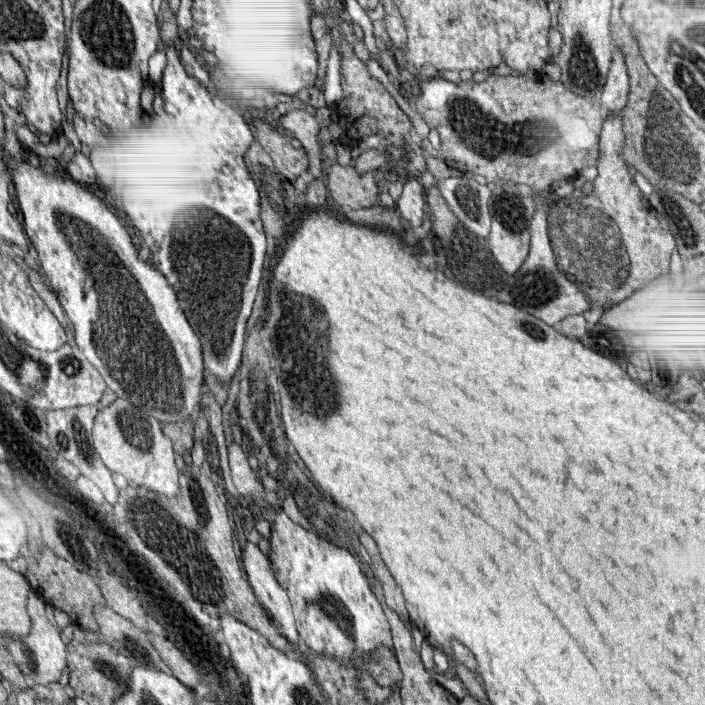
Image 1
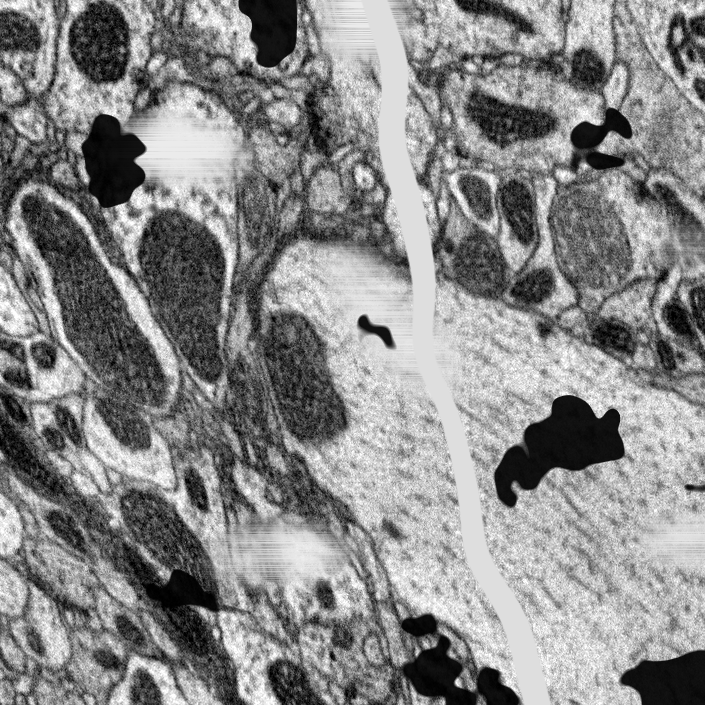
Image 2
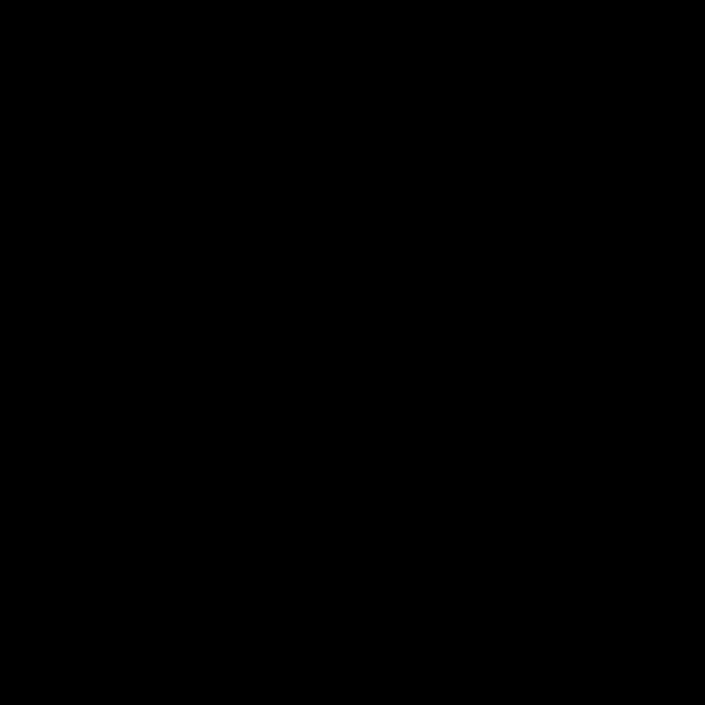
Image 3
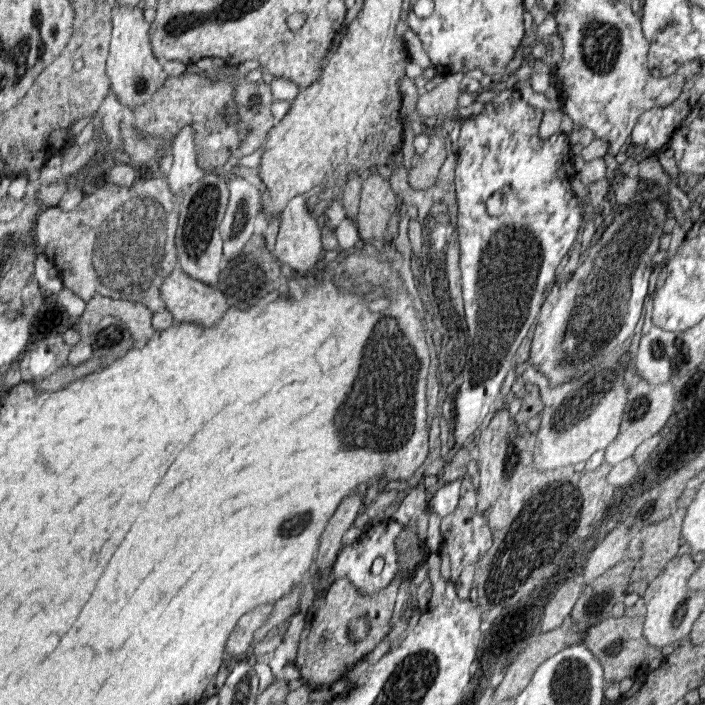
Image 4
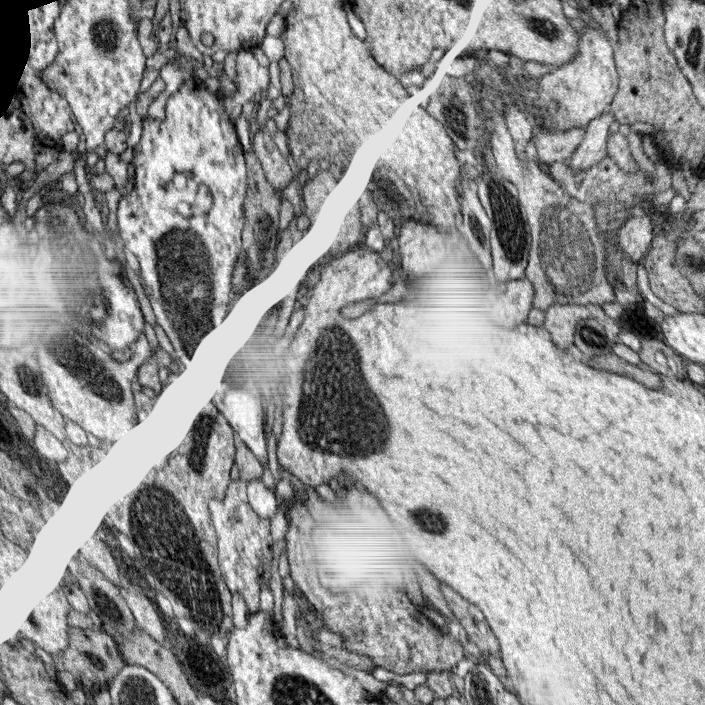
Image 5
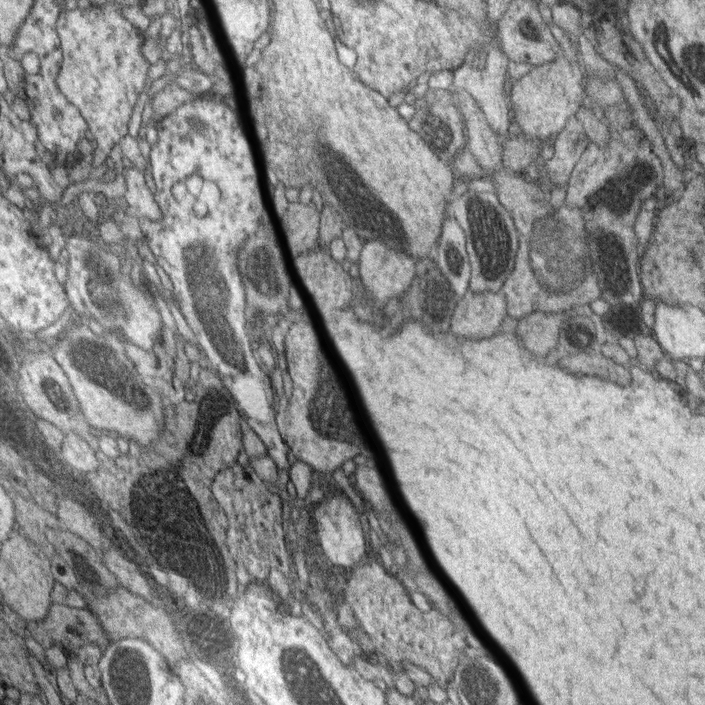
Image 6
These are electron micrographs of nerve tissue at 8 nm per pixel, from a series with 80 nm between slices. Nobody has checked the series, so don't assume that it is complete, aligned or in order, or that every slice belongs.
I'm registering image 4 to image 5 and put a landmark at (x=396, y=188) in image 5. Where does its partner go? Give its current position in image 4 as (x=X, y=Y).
(x=322, y=192)

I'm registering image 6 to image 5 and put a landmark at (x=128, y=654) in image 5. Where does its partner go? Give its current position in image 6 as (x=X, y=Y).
(x=123, y=630)

